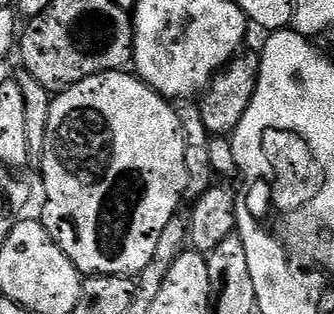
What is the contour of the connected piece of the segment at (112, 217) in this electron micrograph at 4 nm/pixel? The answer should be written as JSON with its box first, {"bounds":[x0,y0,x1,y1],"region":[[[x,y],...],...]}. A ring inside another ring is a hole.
{"bounds":[39,70,187,277],"region":[[[129,70],[104,72],[91,78],[83,78],[83,82],[75,82],[71,87],[64,88],[53,96],[51,118],[47,118],[47,138],[45,149],[39,161],[41,167],[41,184],[45,187],[45,209],[39,213],[39,219],[45,225],[47,234],[67,254],[67,258],[76,266],[78,272],[90,276],[127,276],[136,277],[144,270],[155,248],[159,243],[160,234],[168,224],[173,224],[173,215],[177,212],[181,200],[185,196],[187,186],[187,166],[183,166],[183,126],[177,117],[177,108],[165,97],[160,96],[149,87],[140,76]]]}

